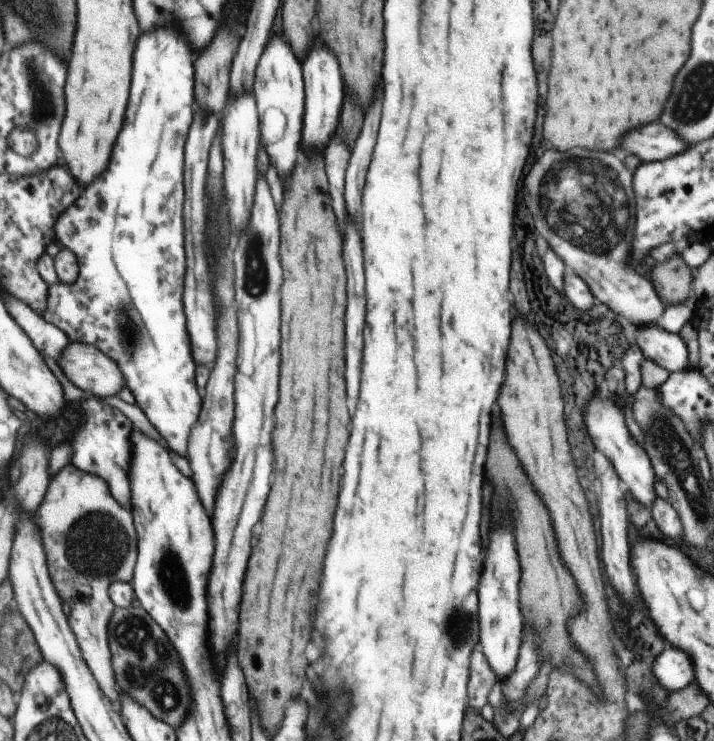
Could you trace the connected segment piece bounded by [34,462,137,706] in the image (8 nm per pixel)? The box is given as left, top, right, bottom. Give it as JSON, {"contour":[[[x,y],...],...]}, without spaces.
{"contour":[[[71,462],[51,478],[46,496],[34,516],[41,529],[41,537],[44,539],[53,585],[62,600],[70,606],[69,625],[73,633],[77,635],[81,653],[106,696],[119,706],[120,692],[117,690],[112,668],[108,636],[108,623],[114,614],[116,603],[110,598],[109,586],[114,581],[130,583],[133,580],[133,572],[137,564],[137,531],[136,524],[133,522],[132,509],[122,506],[113,497],[104,479],[82,471]]]}

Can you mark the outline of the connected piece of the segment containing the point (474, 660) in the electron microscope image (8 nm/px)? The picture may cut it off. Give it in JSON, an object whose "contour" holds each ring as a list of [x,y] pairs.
{"contour":[[[476,646],[469,662],[468,706],[481,709],[488,703],[489,692],[496,681],[497,676],[488,664],[485,654]]]}

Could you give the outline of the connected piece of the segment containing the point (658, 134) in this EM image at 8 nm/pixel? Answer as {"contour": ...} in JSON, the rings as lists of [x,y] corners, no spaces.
{"contour":[[[660,122],[630,130],[620,142],[620,150],[638,156],[642,163],[663,161],[689,147],[673,130]]]}

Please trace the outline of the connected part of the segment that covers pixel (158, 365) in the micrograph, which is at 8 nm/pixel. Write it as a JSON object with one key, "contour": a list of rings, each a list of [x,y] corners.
{"contour":[[[158,28],[150,34],[142,36],[142,42],[138,42],[138,54],[134,54],[134,102],[130,102],[130,118],[126,118],[126,130],[122,130],[122,138],[118,138],[118,150],[114,150],[114,162],[110,162],[110,170],[98,178],[96,186],[86,186],[81,197],[60,217],[53,231],[56,233],[56,242],[61,248],[71,249],[77,254],[79,262],[79,275],[75,283],[62,282],[50,285],[49,308],[42,317],[46,322],[55,324],[63,330],[70,341],[88,343],[98,347],[98,350],[114,358],[122,370],[126,370],[126,382],[130,382],[128,388],[135,398],[135,404],[148,416],[148,420],[155,426],[164,437],[168,448],[180,456],[186,458],[189,450],[189,440],[192,426],[198,422],[198,414],[202,408],[202,398],[196,388],[194,380],[194,360],[190,354],[190,340],[186,332],[186,316],[182,310],[182,294],[184,294],[184,270],[186,270],[186,256],[184,256],[184,222],[182,222],[183,206],[185,201],[184,171],[185,171],[185,144],[189,135],[190,125],[193,121],[195,106],[194,90],[194,66],[192,66],[192,52],[182,34],[178,34],[172,28]]]}

